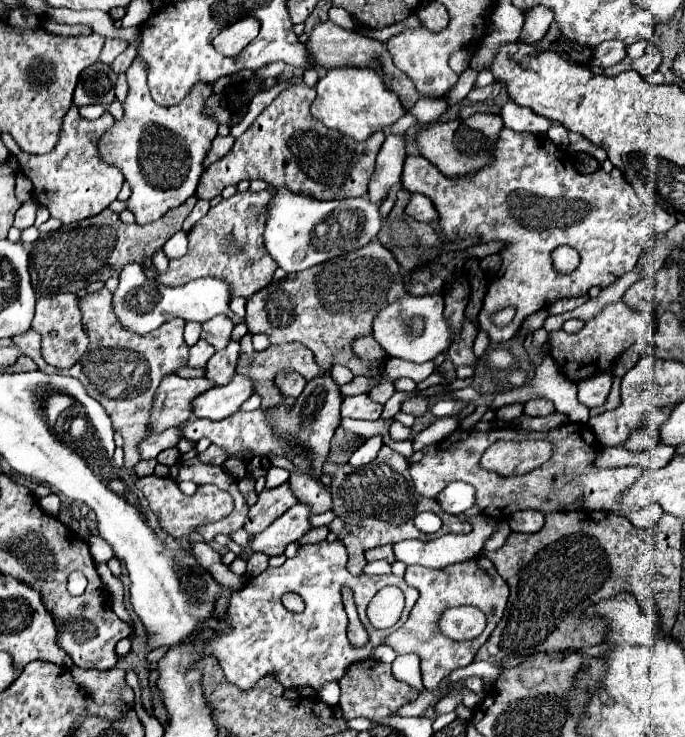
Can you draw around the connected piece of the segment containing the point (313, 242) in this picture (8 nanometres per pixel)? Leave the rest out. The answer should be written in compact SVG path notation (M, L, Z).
M278 188L266 204L264 246L274 262L284 272L292 274L366 246L376 238L380 226L382 218L378 204L372 204L366 196L322 202L304 194L294 194L288 188Z

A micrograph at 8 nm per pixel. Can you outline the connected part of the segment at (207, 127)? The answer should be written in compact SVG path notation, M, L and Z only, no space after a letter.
M134 58L132 66L126 70L126 76L128 76L128 94L122 104L124 116L122 120L116 120L112 128L96 140L96 146L98 146L100 158L106 164L118 166L126 182L132 186L128 210L136 216L136 222L150 224L162 218L170 208L184 204L184 200L190 198L198 188L198 182L204 174L204 158L212 146L212 140L218 134L218 122L206 112L206 100L212 96L212 84L200 82L198 86L194 86L194 90L190 90L188 98L184 98L178 106L164 108L150 98L150 92L146 86L146 62L142 62L142 58Z

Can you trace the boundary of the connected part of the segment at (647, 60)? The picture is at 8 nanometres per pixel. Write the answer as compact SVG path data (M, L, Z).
M648 44L644 56L640 56L640 58L636 58L636 60L624 58L620 64L608 68L606 72L608 72L608 76L616 76L616 74L620 74L620 72L624 72L624 70L634 70L634 72L638 72L640 76L650 78L650 74L658 68L660 60L662 60L660 50L658 50L654 44Z

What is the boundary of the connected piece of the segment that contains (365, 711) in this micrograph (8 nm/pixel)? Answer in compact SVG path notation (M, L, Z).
M362 660L362 662L354 662L354 666L350 666L350 670L346 670L346 674L338 680L340 684L340 700L338 706L342 710L344 720L352 720L356 716L364 716L370 720L380 720L384 716L392 716L396 712L396 708L400 708L406 702L416 700L416 696L420 694L418 690L410 688L406 682L400 682L392 676L390 664L382 664L376 660Z

